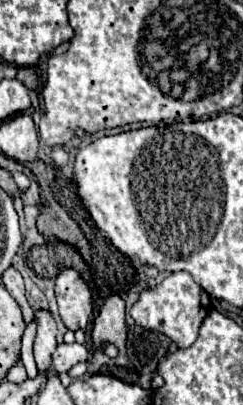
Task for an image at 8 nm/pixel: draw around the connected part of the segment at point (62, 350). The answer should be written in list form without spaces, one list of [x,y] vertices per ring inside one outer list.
[[[73,343],[73,345],[57,345],[57,349],[53,351],[53,371],[57,375],[67,373],[73,365],[77,365],[79,361],[87,361],[91,357],[91,351],[85,345]]]

